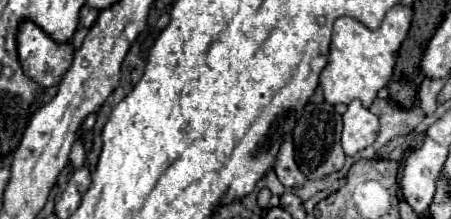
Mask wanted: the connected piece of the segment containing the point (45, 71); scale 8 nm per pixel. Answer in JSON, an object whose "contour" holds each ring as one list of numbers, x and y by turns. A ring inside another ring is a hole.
{"contour":[[24,20,16,32,18,60,28,78,40,88,58,86,72,64,74,44,52,40,38,24]]}

